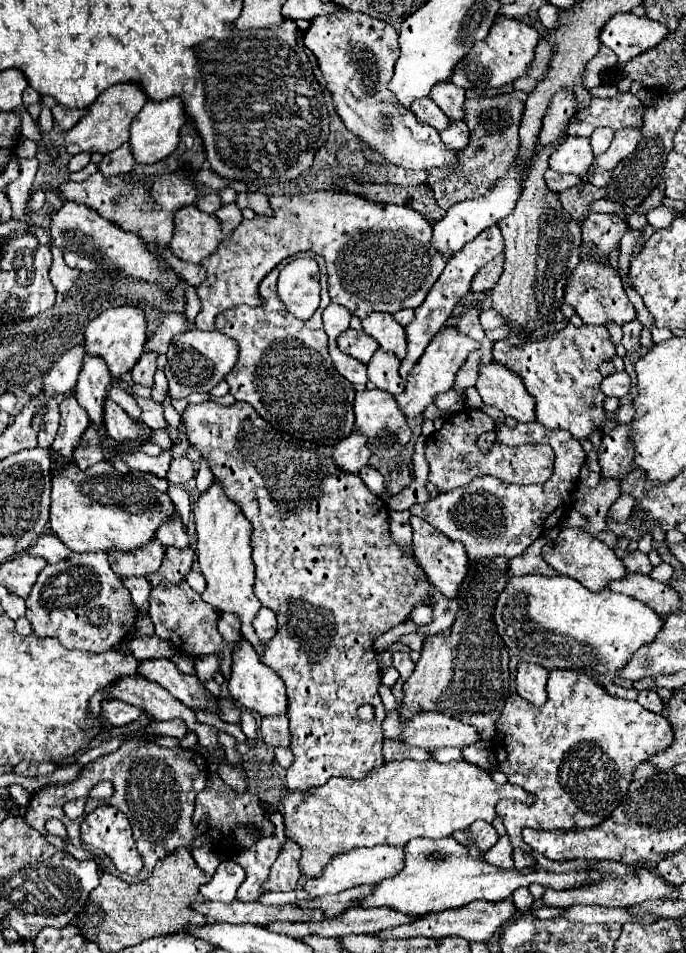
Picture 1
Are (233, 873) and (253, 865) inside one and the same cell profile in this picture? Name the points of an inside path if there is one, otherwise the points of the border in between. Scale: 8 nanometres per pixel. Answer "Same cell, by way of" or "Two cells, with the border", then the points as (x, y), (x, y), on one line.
Two cells, with the border (232, 858), (237, 864), (240, 864), (240, 866), (244, 868), (246, 874), (245, 881), (241, 884), (237, 891), (236, 899)

